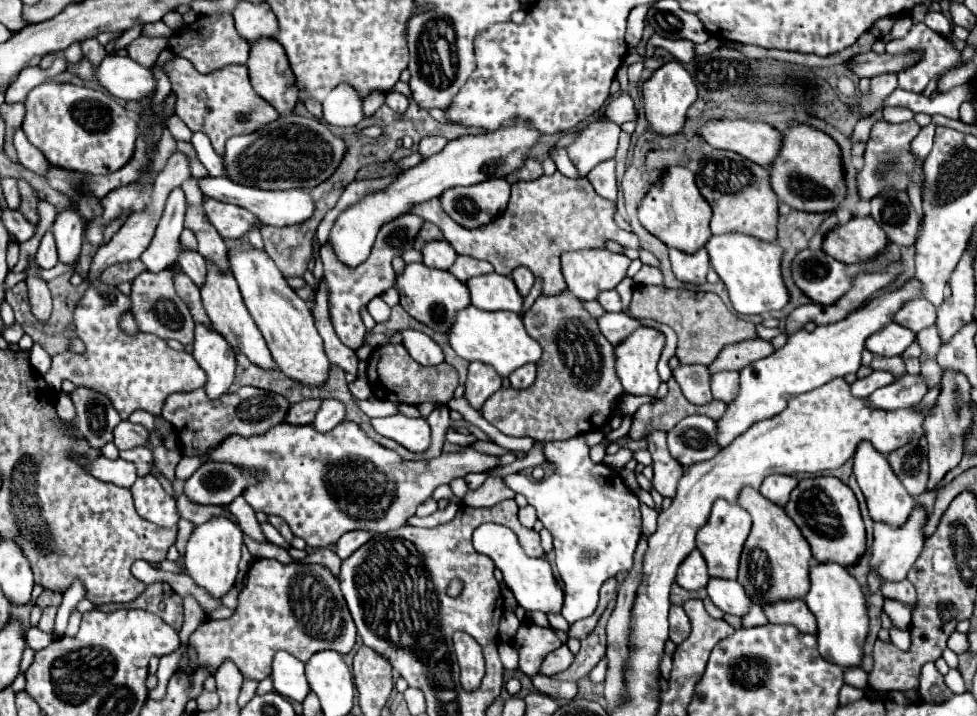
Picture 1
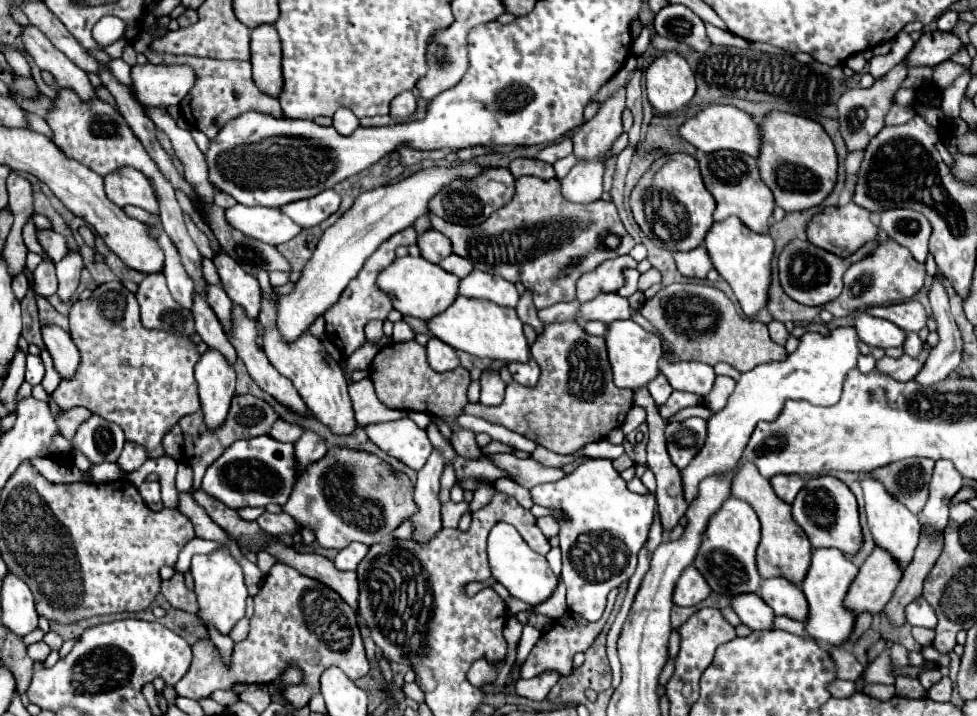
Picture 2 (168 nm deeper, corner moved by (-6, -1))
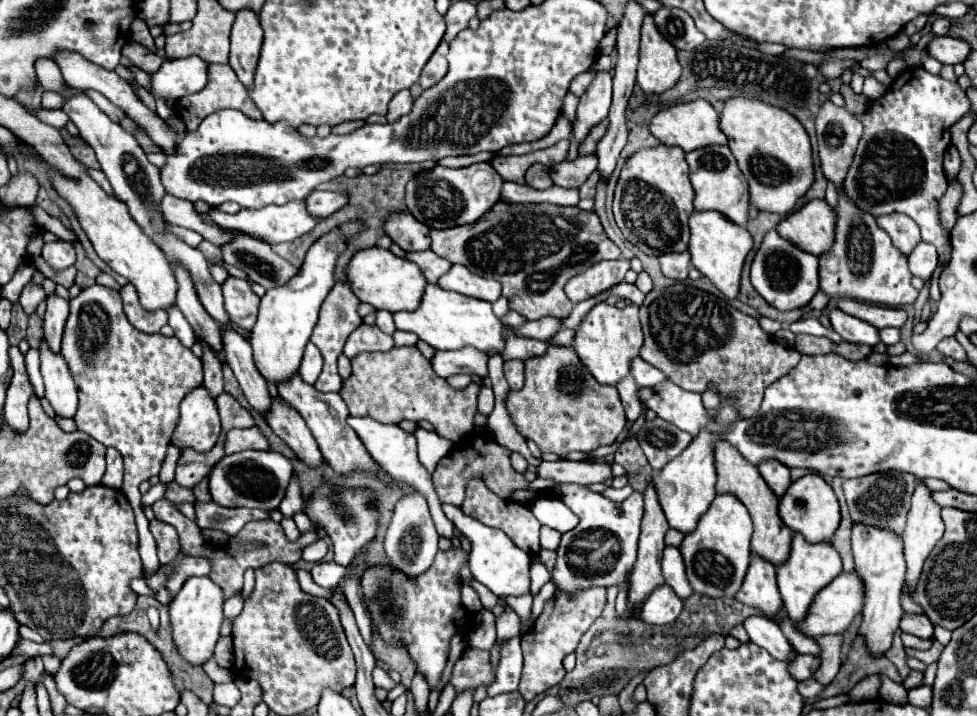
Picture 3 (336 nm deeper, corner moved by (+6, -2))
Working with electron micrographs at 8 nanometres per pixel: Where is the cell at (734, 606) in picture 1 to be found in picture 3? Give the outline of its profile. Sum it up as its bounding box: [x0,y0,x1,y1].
[744,615,792,659]

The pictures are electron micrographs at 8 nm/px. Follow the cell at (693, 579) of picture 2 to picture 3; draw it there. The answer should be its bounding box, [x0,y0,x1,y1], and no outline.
[640,583,684,625]

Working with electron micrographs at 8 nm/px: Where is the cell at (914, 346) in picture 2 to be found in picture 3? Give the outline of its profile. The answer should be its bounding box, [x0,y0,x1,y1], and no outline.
[880,327,900,345]

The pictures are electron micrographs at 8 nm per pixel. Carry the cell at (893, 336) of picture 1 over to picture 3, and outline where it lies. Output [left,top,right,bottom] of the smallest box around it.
[828,309,880,347]

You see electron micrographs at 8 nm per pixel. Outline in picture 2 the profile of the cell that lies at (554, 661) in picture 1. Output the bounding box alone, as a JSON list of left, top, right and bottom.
[514,672,558,700]

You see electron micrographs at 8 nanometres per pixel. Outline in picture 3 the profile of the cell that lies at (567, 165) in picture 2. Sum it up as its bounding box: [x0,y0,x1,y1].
[550,155,598,187]

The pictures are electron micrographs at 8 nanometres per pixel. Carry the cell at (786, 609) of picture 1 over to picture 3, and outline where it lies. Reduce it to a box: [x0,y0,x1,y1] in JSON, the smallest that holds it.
[736,559,784,619]

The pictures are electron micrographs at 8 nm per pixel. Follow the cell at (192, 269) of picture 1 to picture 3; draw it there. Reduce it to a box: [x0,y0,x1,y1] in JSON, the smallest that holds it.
[220,327,270,415]

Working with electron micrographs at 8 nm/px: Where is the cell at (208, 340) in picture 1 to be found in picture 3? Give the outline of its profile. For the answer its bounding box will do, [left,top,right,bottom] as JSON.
[172,387,220,451]

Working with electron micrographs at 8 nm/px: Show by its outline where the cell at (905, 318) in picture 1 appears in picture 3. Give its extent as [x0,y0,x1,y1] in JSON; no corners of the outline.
[836,299,908,329]

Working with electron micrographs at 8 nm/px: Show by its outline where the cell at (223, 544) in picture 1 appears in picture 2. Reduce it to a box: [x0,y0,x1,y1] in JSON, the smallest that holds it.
[190,548,248,634]

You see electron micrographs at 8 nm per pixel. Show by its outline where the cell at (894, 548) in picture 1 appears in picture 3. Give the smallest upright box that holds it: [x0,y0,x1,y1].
[798,571,866,637]

